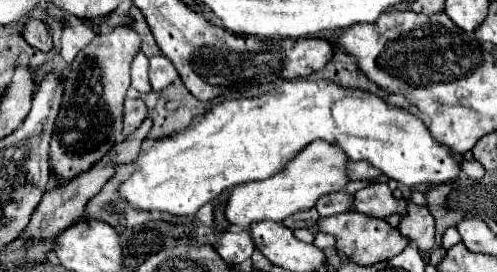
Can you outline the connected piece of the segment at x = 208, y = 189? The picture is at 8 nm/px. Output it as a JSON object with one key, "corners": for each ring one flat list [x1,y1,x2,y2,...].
{"corners":[[298,78,284,80,276,90,270,90,264,96,222,100,186,130,156,140,150,150,138,154,134,160,136,170,118,186,118,194,136,210,194,216,202,204,212,202,222,192,238,184,270,178,272,174,280,172,288,160,292,160,308,142,318,138,326,140,328,144,338,144,348,160,364,160,404,186,444,184,448,180,456,180,462,172,462,158,456,158,456,154,452,154,448,146,444,148,442,142,436,142,436,138,432,138,432,134,426,130,426,124,416,114,398,108,372,92,344,88,332,80,310,82]]}

